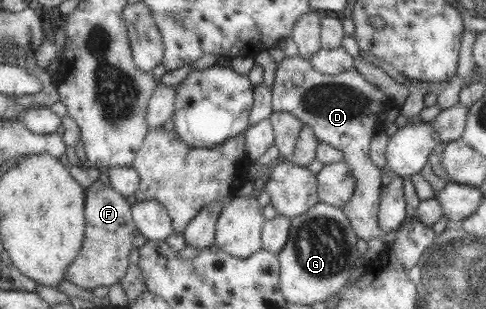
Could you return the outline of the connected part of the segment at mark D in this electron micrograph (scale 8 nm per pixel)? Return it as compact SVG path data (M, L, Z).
M299 55L286 56L278 63L271 91L273 111L290 113L304 126L312 129L318 142L326 143L344 153L342 161L353 173L354 192L342 211L349 218L357 237L365 242L372 237L383 237L384 233L377 222L382 169L375 167L368 155L371 153L369 143L377 131L379 115L393 106L392 99L366 81L364 75L354 68L324 75L314 71L307 60Z

